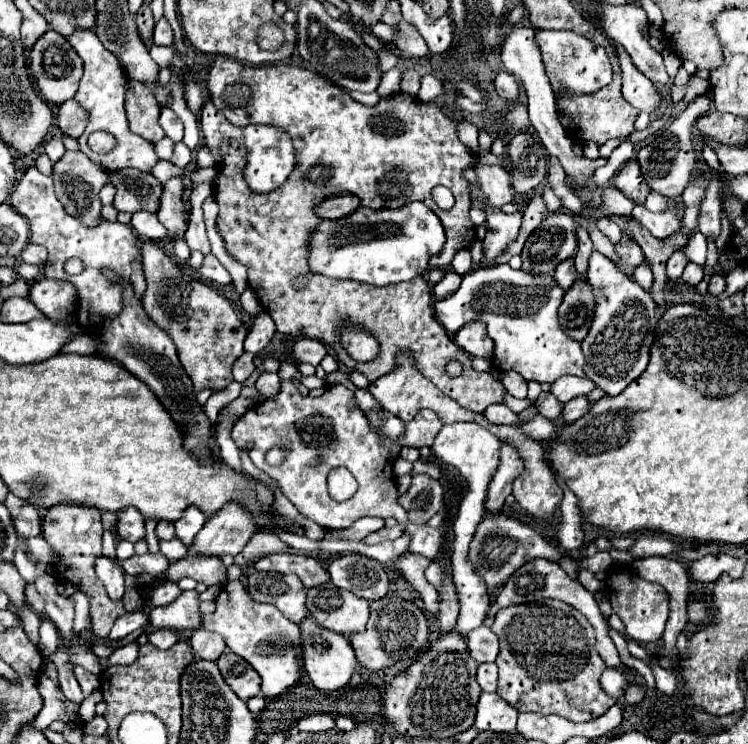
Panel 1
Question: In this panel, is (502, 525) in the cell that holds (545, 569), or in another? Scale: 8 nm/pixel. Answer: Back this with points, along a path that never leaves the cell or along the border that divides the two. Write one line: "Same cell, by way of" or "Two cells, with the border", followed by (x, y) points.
Two cells, with the border (493, 598), (506, 583), (506, 580), (526, 562), (536, 558), (547, 558), (548, 560), (560, 563)

